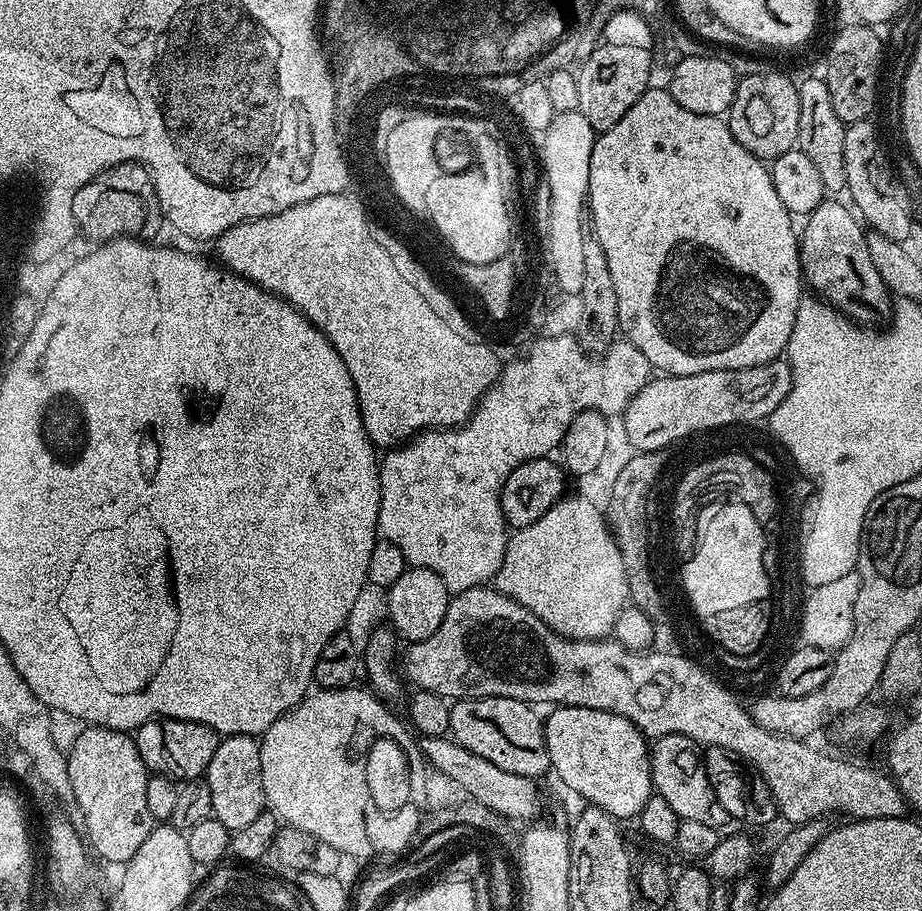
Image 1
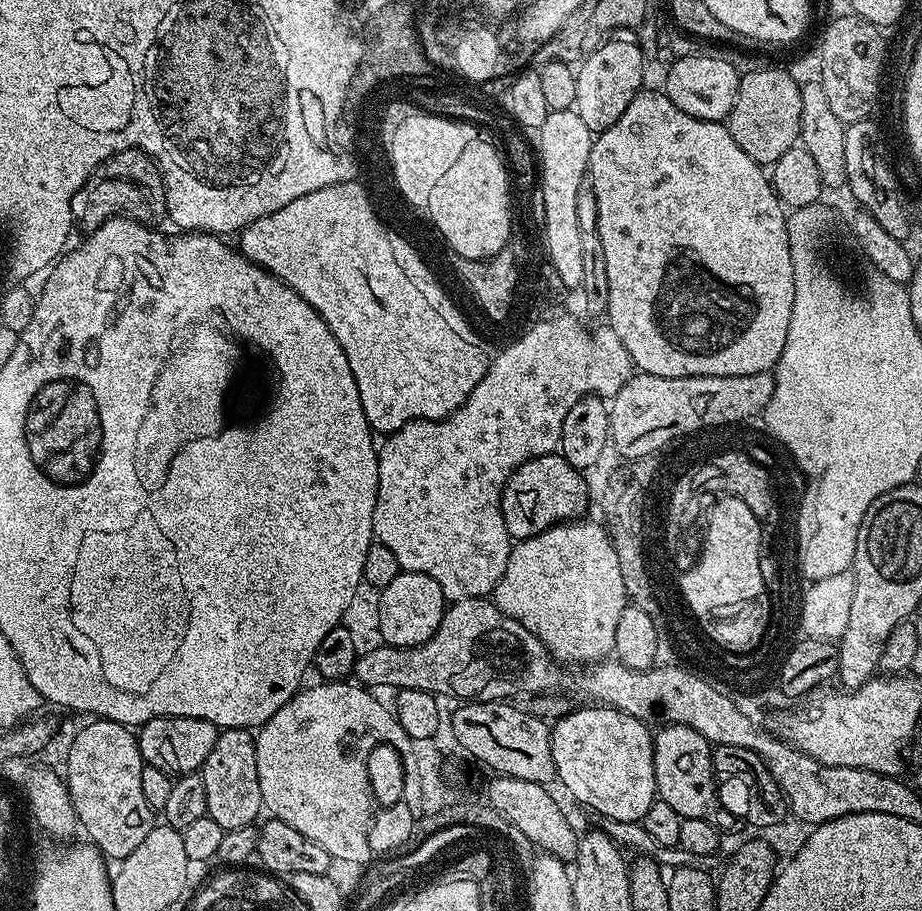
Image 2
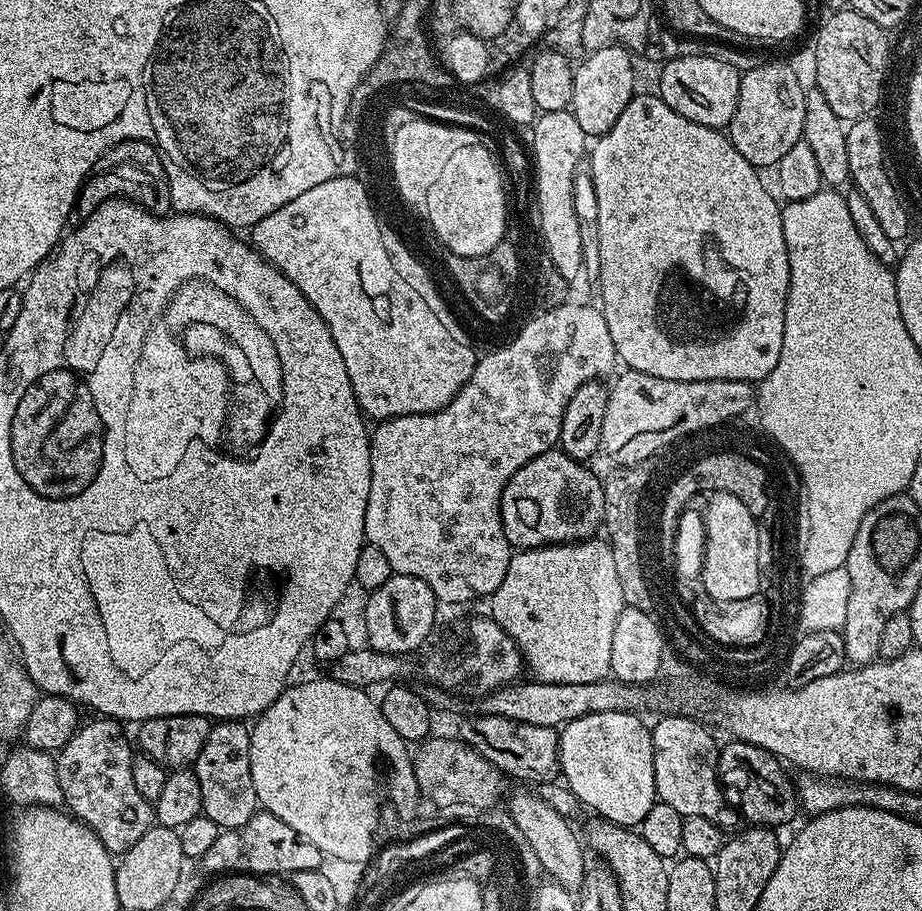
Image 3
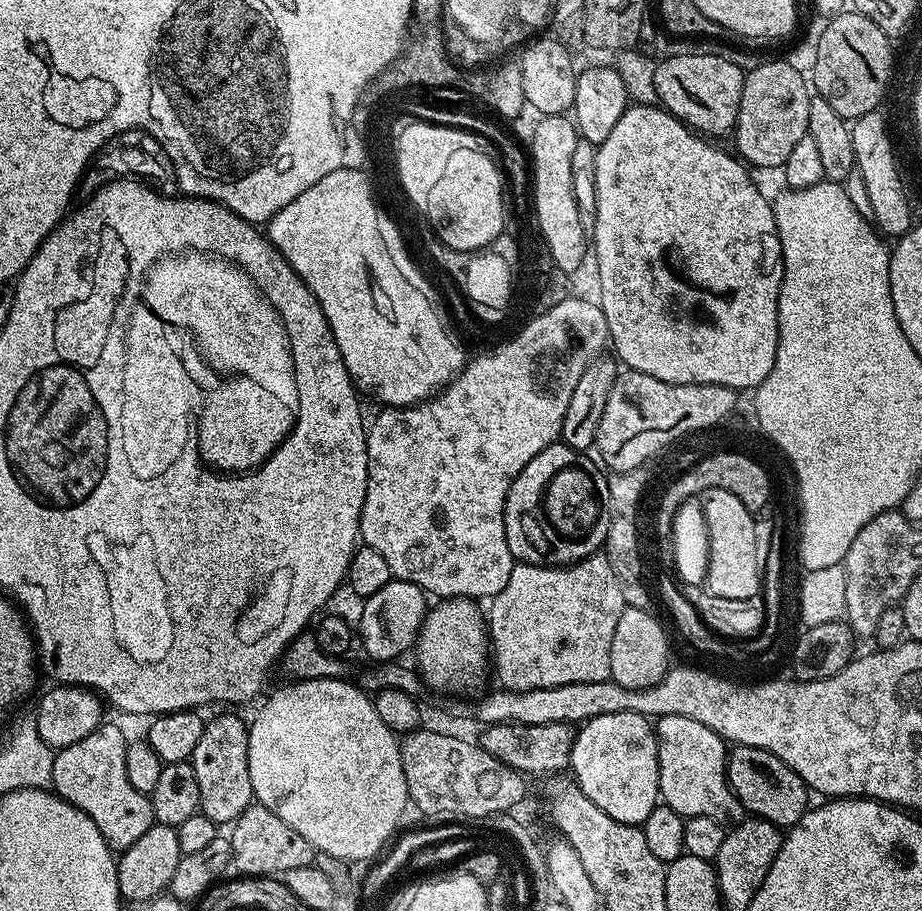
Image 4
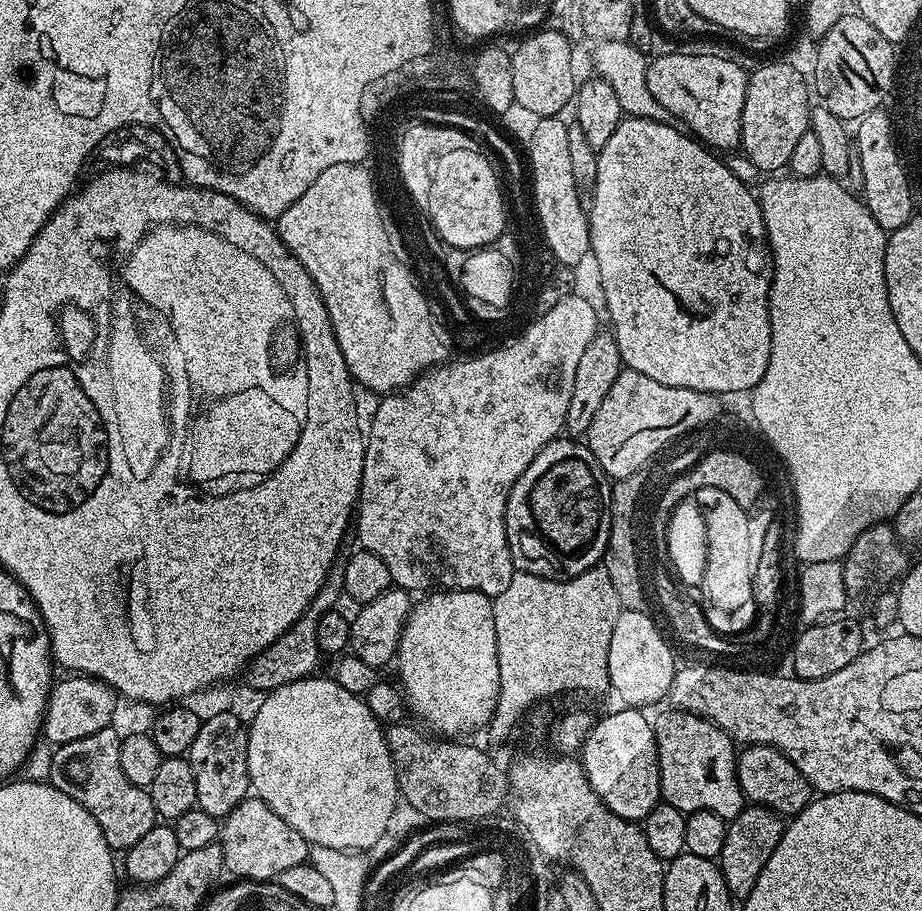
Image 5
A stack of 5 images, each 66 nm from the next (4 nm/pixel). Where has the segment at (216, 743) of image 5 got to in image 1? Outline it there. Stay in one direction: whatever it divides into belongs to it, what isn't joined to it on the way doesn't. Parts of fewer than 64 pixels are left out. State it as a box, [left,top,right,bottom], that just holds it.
[206,736,266,833]

